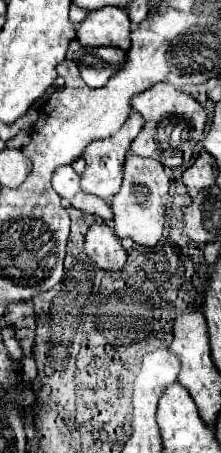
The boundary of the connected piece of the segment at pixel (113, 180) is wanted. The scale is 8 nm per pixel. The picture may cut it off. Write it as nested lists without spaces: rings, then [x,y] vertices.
[[[131,114],[127,118],[127,122],[121,126],[119,132],[115,132],[111,138],[107,140],[97,140],[91,142],[85,150],[83,150],[83,160],[85,160],[85,172],[81,174],[81,190],[85,190],[87,194],[95,194],[103,200],[111,200],[113,194],[117,194],[117,190],[121,188],[121,178],[123,178],[123,162],[125,156],[129,152],[129,144],[131,140],[135,140],[135,136],[141,132],[143,126],[143,118],[141,114]]]

